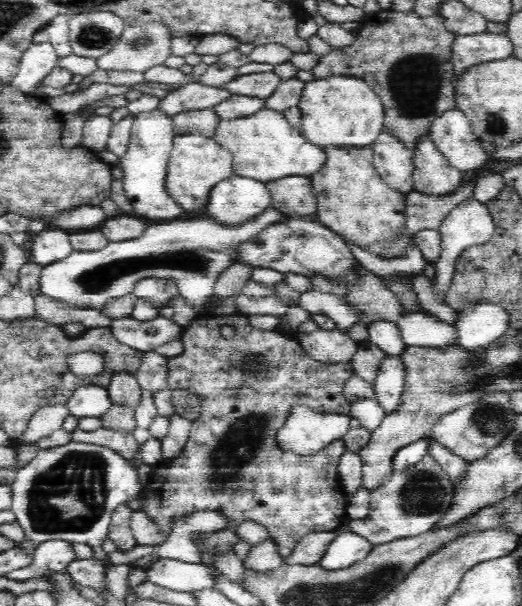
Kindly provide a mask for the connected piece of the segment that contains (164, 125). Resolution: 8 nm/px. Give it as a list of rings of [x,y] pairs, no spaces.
[[[145,109],[143,114],[137,114],[133,120],[133,131],[131,132],[129,147],[125,154],[120,157],[119,165],[124,174],[123,186],[129,202],[133,205],[133,212],[151,220],[175,220],[181,218],[185,212],[185,207],[181,205],[166,190],[166,176],[168,162],[170,161],[171,150],[174,148],[175,127],[173,118],[163,110]]]

